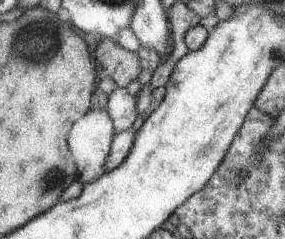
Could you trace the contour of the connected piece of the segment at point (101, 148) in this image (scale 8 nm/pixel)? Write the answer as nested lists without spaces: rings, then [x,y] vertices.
[[[95,103],[91,111],[84,115],[69,132],[67,147],[74,161],[79,180],[83,185],[96,182],[108,172],[105,169],[106,159],[111,155],[111,146],[114,138],[114,125],[108,111],[100,109]]]

